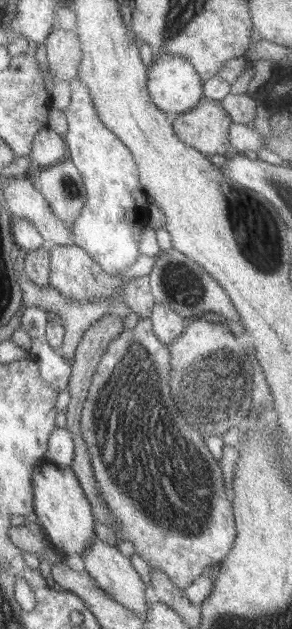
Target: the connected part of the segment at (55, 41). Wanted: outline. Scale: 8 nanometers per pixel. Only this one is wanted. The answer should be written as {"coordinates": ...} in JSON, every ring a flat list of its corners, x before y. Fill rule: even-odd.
{"coordinates":[[55,24,44,44,49,51,47,63,50,74,56,80,65,82,78,78,82,51,77,32,62,29]]}

